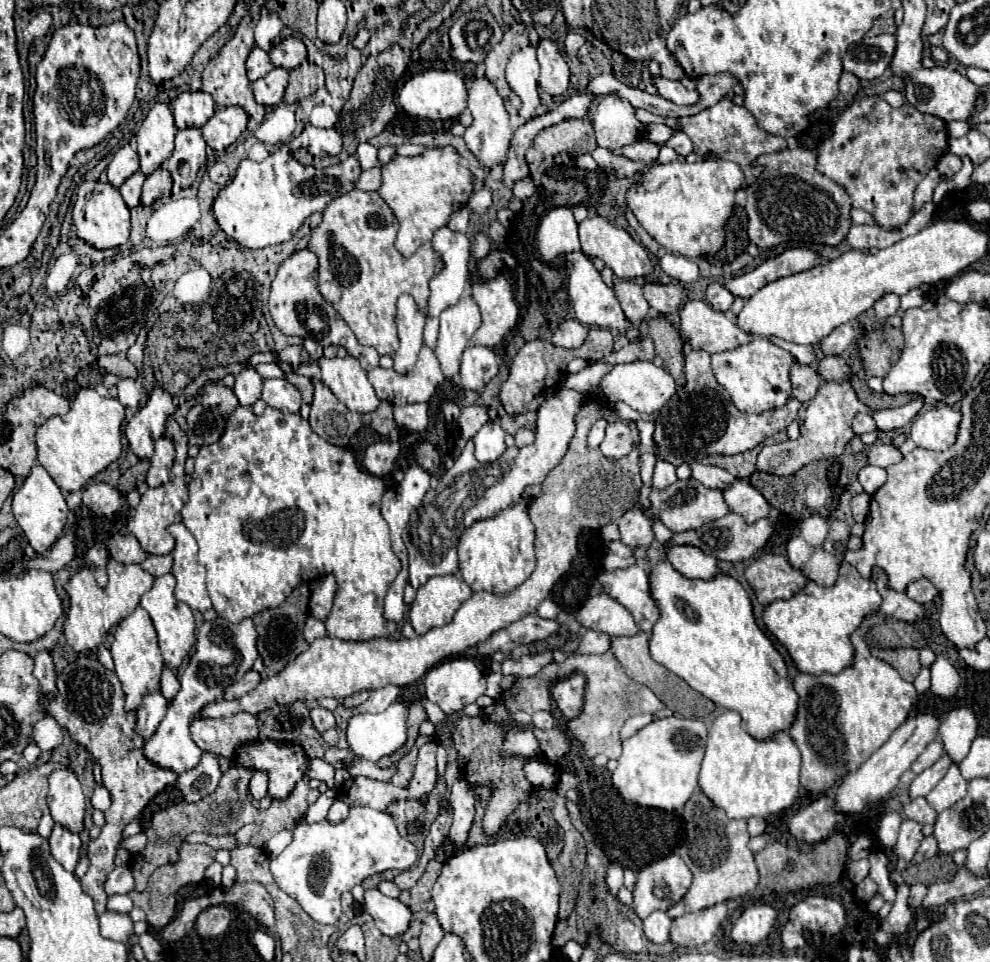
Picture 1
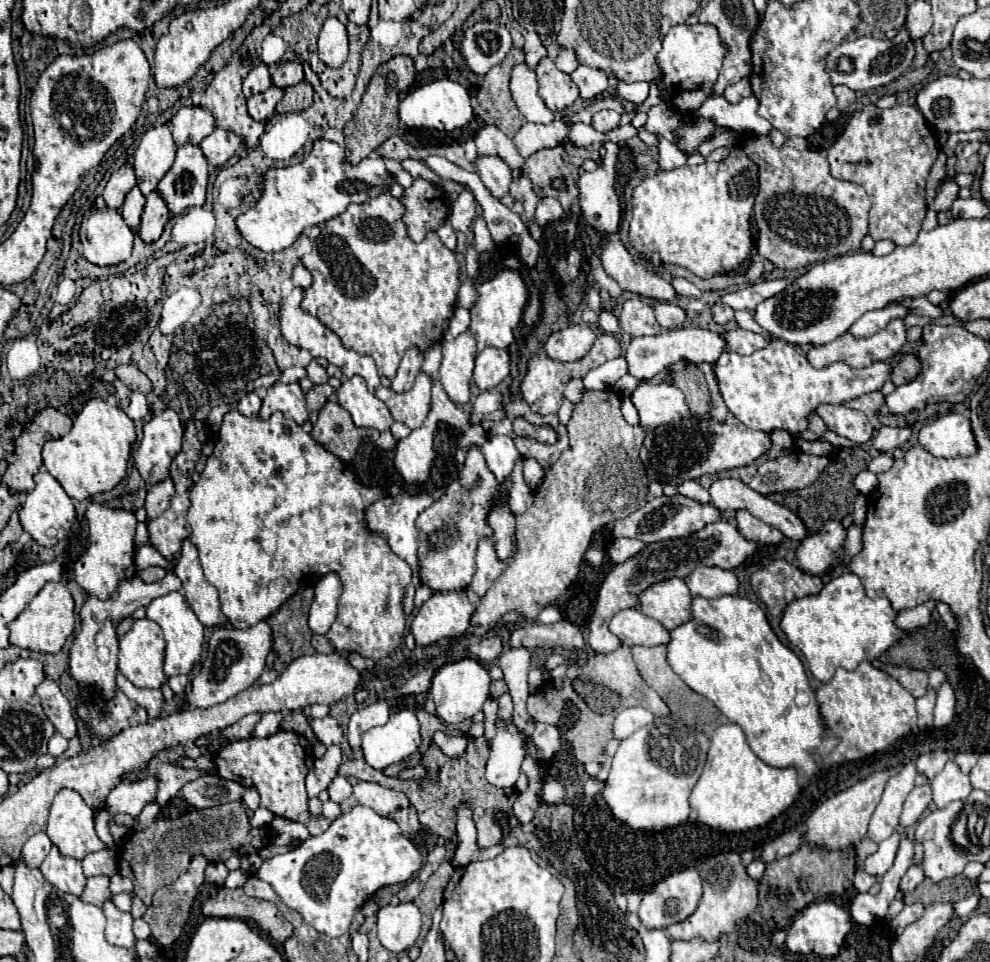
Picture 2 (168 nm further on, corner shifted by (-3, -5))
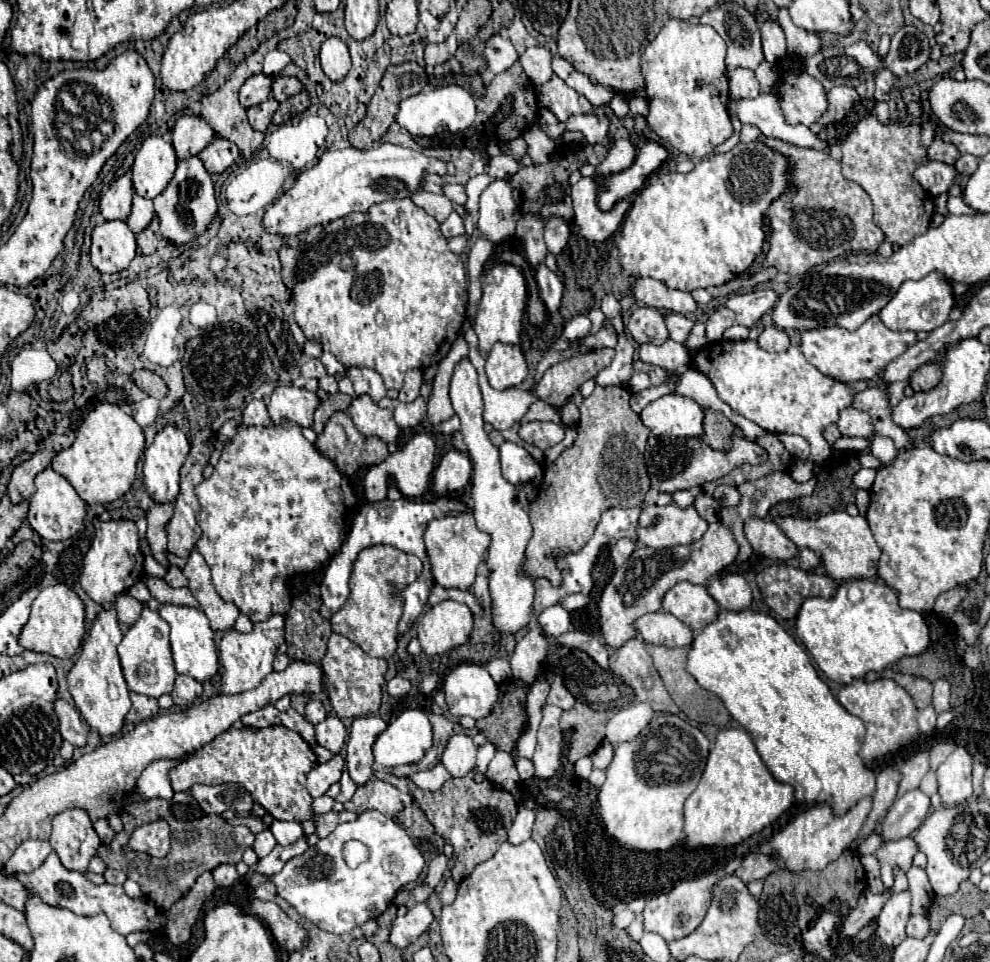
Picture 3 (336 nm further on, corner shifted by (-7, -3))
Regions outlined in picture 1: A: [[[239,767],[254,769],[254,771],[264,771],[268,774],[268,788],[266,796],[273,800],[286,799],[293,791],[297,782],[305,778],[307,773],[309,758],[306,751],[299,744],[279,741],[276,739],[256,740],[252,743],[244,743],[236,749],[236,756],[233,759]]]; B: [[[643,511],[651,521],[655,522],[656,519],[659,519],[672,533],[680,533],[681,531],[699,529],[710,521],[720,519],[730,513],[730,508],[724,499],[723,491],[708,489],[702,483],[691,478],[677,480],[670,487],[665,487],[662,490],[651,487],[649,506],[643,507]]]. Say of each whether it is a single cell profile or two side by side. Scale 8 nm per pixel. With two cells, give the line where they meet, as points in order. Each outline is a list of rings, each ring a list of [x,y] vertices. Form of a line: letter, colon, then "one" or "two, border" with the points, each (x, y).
A: one
B: one

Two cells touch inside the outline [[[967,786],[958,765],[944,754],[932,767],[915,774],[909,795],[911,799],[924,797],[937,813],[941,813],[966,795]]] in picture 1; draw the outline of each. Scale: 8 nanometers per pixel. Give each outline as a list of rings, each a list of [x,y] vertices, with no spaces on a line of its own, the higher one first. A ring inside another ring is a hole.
[[[944,754],[932,767],[925,769],[922,773],[915,774],[915,779],[910,784],[910,798],[917,799],[919,797],[926,798],[928,793],[934,789],[935,785],[944,777],[945,771],[948,771],[953,761]]]
[[[952,762],[948,771],[945,771],[944,777],[925,799],[937,813],[941,813],[966,795],[967,786],[968,782],[961,774],[958,765]]]

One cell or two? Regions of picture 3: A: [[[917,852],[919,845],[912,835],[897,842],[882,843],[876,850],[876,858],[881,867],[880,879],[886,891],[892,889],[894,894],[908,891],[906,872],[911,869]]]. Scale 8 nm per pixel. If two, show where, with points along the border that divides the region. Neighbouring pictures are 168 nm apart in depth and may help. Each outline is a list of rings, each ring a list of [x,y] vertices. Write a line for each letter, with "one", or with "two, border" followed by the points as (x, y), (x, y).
A: two, border (905, 873), (900, 868), (896, 868), (893, 871), (892, 888)

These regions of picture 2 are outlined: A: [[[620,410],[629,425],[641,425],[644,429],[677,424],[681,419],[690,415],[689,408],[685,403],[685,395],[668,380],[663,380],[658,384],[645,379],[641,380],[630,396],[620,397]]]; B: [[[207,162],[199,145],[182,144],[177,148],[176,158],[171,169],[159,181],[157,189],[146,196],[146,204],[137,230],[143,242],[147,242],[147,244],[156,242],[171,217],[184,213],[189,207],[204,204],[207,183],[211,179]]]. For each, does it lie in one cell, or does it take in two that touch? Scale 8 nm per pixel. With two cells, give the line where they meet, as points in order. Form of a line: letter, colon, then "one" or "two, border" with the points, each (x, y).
A: two, border (630, 396), (630, 401), (638, 413), (640, 424)
B: two, border (157, 189), (166, 203), (171, 216)

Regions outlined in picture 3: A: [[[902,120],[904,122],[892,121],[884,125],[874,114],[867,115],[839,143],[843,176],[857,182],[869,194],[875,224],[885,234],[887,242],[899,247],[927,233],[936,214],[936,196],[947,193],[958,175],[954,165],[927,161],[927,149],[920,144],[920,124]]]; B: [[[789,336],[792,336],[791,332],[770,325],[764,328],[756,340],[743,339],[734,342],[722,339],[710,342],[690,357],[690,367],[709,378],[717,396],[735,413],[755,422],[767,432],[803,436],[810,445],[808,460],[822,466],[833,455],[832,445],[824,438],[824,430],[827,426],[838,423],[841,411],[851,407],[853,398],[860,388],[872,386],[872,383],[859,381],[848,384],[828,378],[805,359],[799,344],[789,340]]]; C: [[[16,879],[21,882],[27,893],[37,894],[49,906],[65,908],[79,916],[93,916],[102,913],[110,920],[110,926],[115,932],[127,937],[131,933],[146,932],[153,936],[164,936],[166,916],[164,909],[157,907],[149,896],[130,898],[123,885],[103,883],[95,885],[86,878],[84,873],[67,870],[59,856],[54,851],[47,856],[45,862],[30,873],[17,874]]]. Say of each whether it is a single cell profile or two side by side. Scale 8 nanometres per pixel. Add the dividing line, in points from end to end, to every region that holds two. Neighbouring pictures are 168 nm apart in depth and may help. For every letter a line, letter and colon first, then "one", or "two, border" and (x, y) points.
A: two, border (928, 161), (925, 161), (913, 171), (913, 177), (934, 198)
B: two, border (755, 341), (768, 351), (778, 352), (787, 349), (794, 343)
C: one

